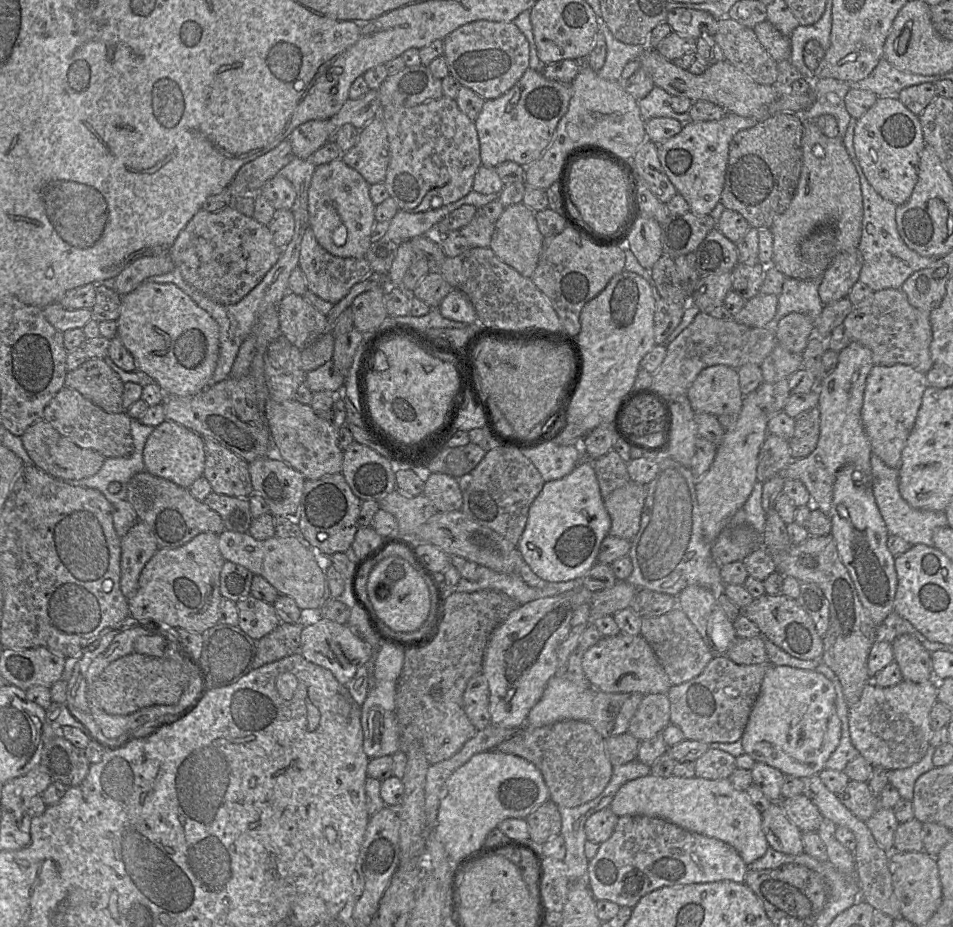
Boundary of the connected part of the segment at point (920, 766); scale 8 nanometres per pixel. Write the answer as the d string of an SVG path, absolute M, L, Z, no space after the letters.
M930 745L923 758L908 768L888 771L888 782L898 790L901 798L912 801L916 780L934 768L935 749Z

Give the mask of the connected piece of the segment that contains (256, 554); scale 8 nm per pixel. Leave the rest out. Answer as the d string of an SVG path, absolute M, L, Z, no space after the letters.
M224 530L218 535L218 548L225 561L244 566L253 575L262 576L279 594L291 597L300 609L318 610L330 597L324 561L298 534L256 540L248 532Z

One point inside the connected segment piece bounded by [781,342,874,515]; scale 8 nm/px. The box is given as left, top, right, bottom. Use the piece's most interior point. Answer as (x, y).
(843, 441)

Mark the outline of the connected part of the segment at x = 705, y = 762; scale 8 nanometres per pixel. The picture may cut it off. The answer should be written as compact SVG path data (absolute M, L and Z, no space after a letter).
M709 749L696 760L695 777L709 780L728 779L736 767L736 757L726 751Z

